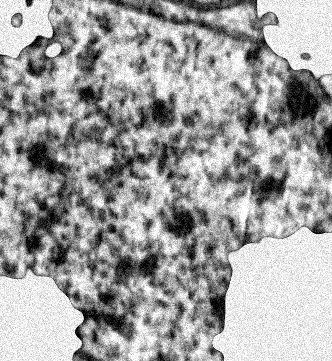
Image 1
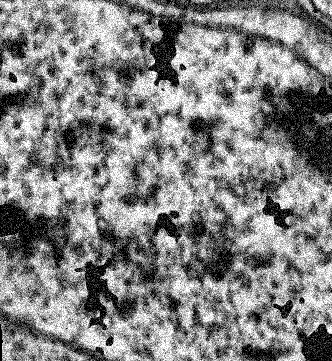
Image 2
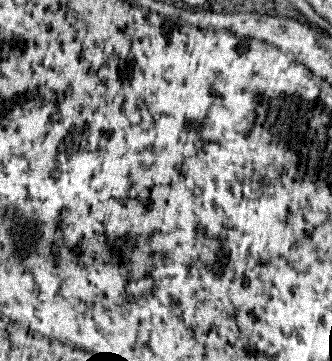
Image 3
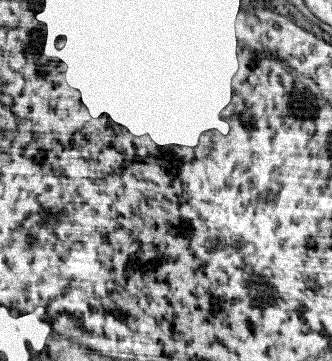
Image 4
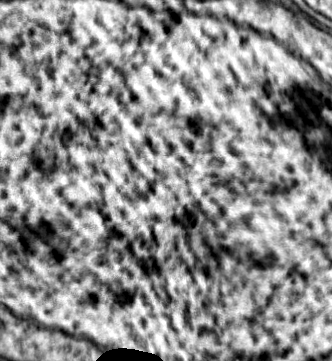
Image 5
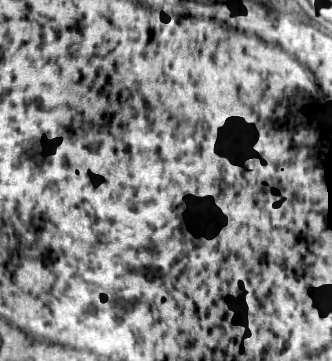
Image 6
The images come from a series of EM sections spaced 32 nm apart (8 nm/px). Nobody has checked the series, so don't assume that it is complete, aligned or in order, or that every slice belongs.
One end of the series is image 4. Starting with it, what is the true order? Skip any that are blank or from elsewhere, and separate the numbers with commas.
4, 1, 6, 5, 2, 3

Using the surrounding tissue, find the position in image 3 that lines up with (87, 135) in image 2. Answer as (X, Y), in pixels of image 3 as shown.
(86, 140)

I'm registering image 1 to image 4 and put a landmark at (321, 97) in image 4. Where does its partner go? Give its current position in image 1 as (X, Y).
(320, 92)

